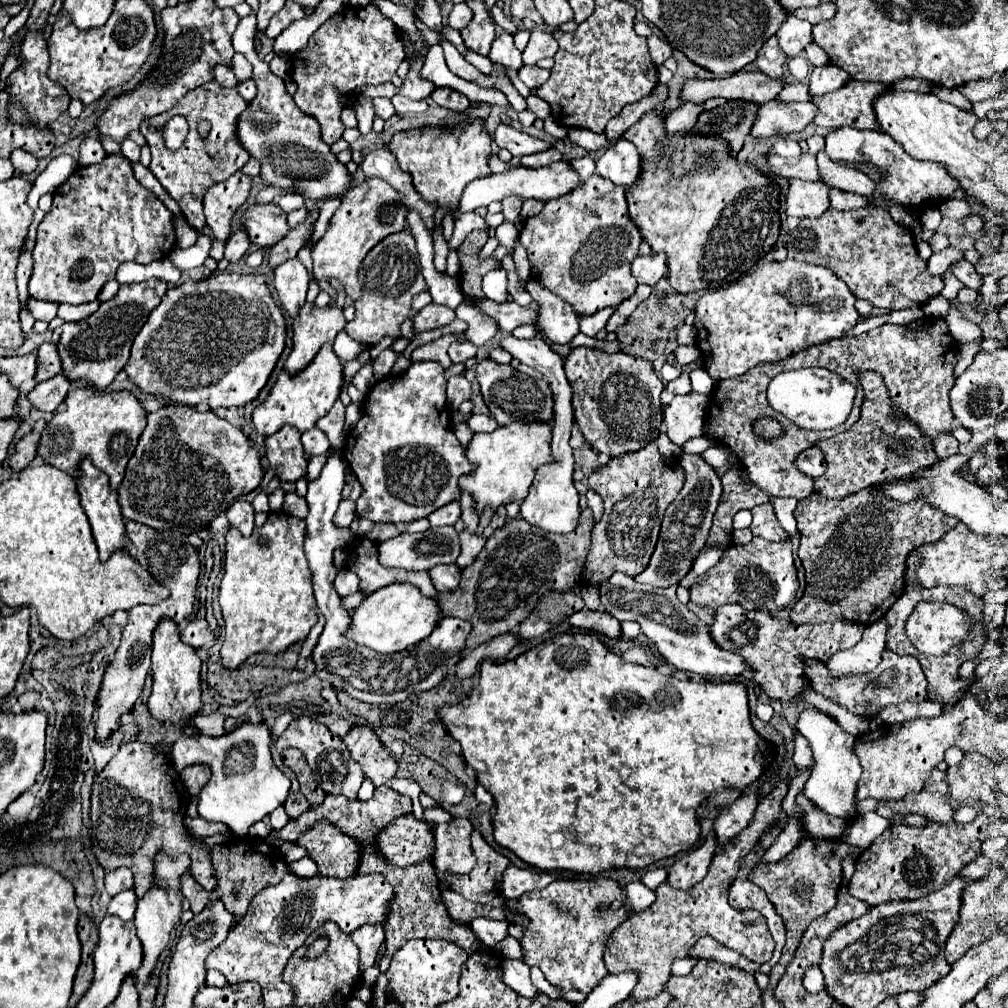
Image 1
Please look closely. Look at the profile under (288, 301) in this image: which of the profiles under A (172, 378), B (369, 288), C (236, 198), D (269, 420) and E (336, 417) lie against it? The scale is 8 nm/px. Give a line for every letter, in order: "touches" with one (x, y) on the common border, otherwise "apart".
A: touches (283, 311)
B: apart
C: apart
D: apart
E: apart

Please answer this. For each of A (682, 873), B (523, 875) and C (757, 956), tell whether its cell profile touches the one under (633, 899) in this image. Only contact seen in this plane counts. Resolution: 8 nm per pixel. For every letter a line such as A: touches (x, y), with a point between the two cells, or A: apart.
A: apart
B: apart
C: touches (649, 905)

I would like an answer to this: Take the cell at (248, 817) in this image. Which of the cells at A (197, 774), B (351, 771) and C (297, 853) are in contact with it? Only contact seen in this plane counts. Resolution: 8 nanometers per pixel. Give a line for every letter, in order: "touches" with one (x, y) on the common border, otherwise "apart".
A: touches (209, 777)
B: touches (271, 753)
C: apart

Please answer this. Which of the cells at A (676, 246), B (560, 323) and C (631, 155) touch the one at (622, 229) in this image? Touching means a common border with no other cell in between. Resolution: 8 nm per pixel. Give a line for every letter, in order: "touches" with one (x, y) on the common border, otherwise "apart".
A: touches (630, 216)
B: touches (557, 295)
C: touches (611, 181)

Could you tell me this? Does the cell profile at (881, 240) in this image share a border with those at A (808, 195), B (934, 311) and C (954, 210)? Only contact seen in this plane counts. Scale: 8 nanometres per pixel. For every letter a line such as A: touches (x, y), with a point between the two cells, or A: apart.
A: touches (816, 217)
B: touches (929, 299)
C: apart

